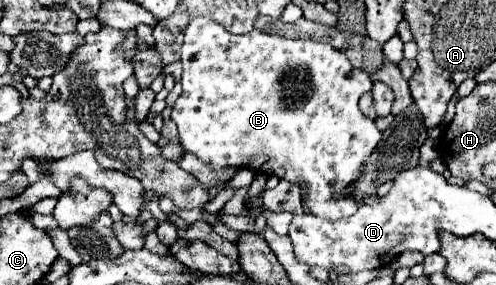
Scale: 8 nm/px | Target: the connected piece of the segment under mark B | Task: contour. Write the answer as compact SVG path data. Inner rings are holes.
M195 17L195 19L189 21L189 25L185 29L185 41L183 41L183 47L181 47L181 63L183 63L183 79L181 79L183 93L179 95L177 103L173 105L171 119L175 121L175 125L179 129L179 137L181 137L185 151L193 153L195 157L199 157L205 163L211 163L213 169L251 167L257 173L277 175L279 179L287 179L287 181L297 183L297 185L307 183L307 187L309 187L307 205L309 205L309 213L313 213L313 215L319 215L319 217L325 217L325 219L341 219L341 217L353 215L357 211L355 199L347 195L345 187L359 177L363 161L371 155L371 151L375 149L375 145L381 139L381 131L357 107L359 97L363 93L371 91L373 81L365 71L355 69L343 51L335 49L333 45L329 45L325 41L289 39L289 37L281 37L281 35L269 35L269 33L263 33L263 31L257 31L257 29L253 29L251 33L245 33L245 35L233 35L233 33L225 31L223 25L215 23L211 17Z

